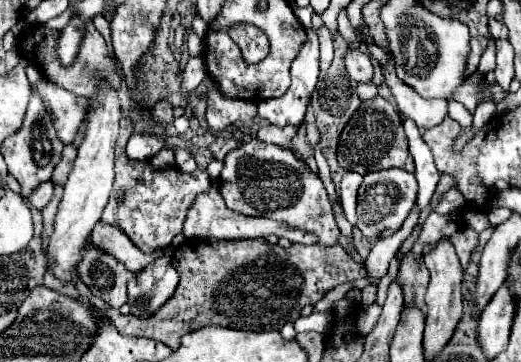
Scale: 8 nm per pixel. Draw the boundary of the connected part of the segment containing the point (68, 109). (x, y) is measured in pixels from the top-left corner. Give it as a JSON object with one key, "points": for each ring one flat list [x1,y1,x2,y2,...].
{"points":[[29,64,26,69,27,78,32,87,41,93,45,107,49,107,49,113,53,117,57,135,61,137,63,143,73,143,77,129,85,117,85,109,87,109,87,99,85,97,77,97,65,89,61,89,59,85,53,85,53,82,43,79,42,75,37,71,37,67]]}

